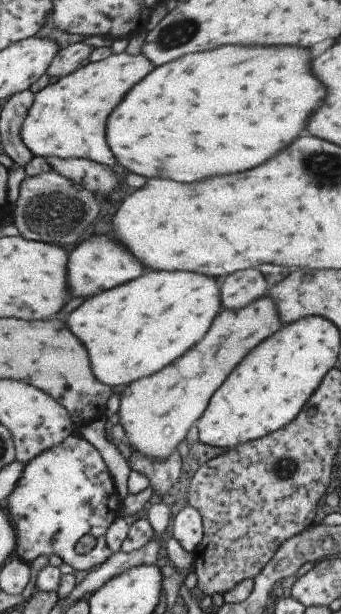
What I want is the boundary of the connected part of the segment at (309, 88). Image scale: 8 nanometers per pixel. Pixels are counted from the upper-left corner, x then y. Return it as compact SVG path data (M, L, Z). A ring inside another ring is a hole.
M221 47L207 53L193 53L155 71L133 87L133 93L117 107L108 121L109 147L117 161L131 173L145 177L167 175L181 183L193 183L217 175L249 171L295 141L307 121L325 99L325 87L311 73L307 49L265 49L265 47Z

